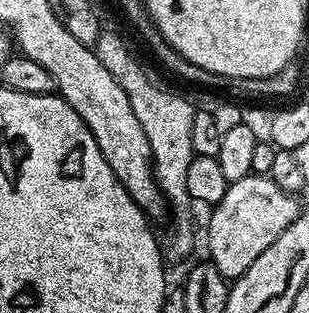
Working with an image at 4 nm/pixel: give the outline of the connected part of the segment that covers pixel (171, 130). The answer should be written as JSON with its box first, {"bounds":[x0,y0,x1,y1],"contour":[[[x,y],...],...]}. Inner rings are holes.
{"bounds":[93,33,195,207],"contour":[[[100,33],[93,47],[95,55],[109,68],[113,80],[125,88],[125,96],[129,96],[129,104],[133,104],[133,112],[137,120],[141,120],[141,128],[145,128],[145,136],[149,136],[151,160],[155,179],[163,190],[163,196],[172,207],[188,205],[185,180],[189,173],[189,164],[195,157],[193,148],[193,116],[195,106],[187,103],[179,94],[170,94],[151,83],[151,78],[139,67],[137,59],[131,55],[129,47],[123,43],[119,34]]]}

